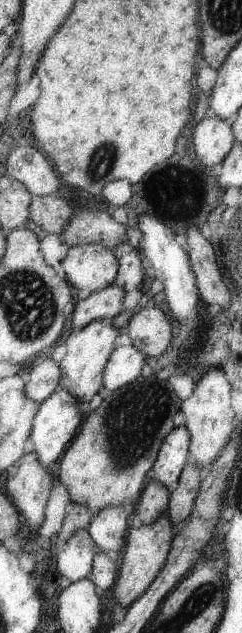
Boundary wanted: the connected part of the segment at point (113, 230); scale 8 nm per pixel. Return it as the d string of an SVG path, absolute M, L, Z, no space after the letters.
M82 210L73 213L61 238L69 247L96 243L114 250L126 240L126 226L114 222L107 211Z

